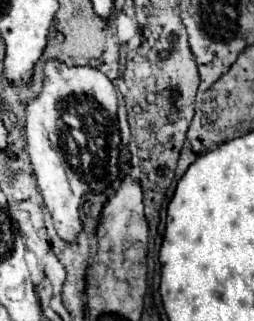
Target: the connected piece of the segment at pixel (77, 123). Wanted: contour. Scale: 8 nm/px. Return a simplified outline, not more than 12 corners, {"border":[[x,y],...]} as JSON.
{"border":[[44,66],[26,106],[62,240],[118,178],[118,98],[94,68]]}

